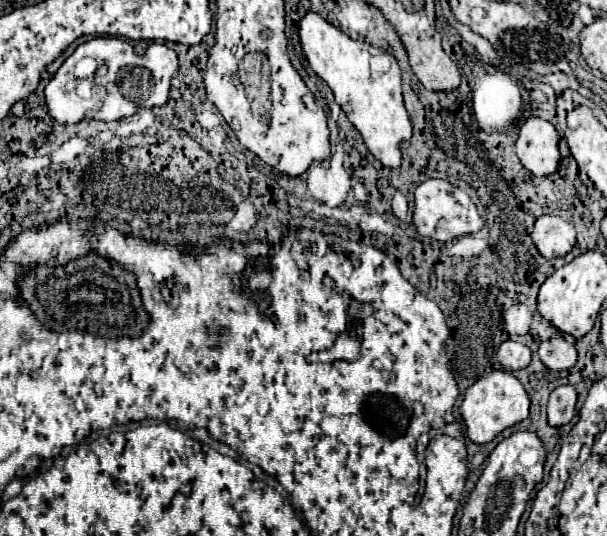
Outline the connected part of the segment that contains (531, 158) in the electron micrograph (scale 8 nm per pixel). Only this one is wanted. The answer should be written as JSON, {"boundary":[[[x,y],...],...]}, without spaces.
{"boundary":[[[529,117],[517,137],[517,157],[533,175],[551,175],[559,165],[559,135],[555,127],[539,117]]]}

